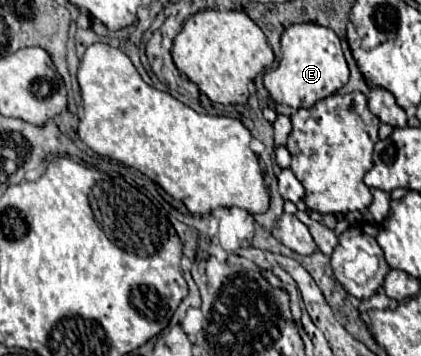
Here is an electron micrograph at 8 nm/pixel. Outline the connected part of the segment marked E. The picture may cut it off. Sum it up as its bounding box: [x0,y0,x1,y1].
[263,23,349,109]

